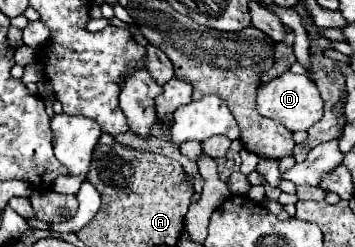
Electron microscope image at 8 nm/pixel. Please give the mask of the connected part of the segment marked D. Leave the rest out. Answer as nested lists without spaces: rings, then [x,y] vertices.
[[[284,72],[278,78],[272,78],[270,82],[260,82],[258,94],[256,94],[256,108],[262,116],[284,124],[292,132],[306,130],[322,118],[320,92],[318,92],[316,84],[312,84],[312,80],[306,78],[306,74],[298,76],[292,72]]]

